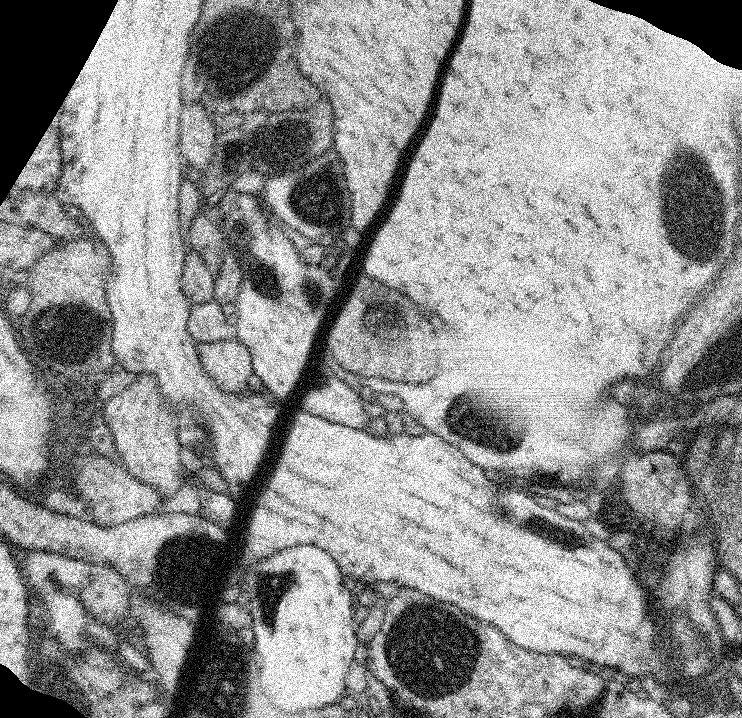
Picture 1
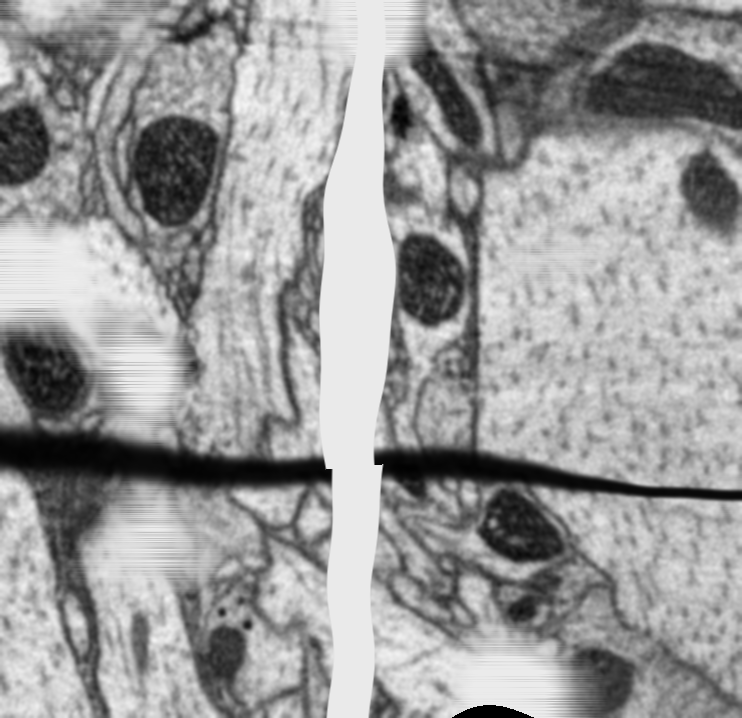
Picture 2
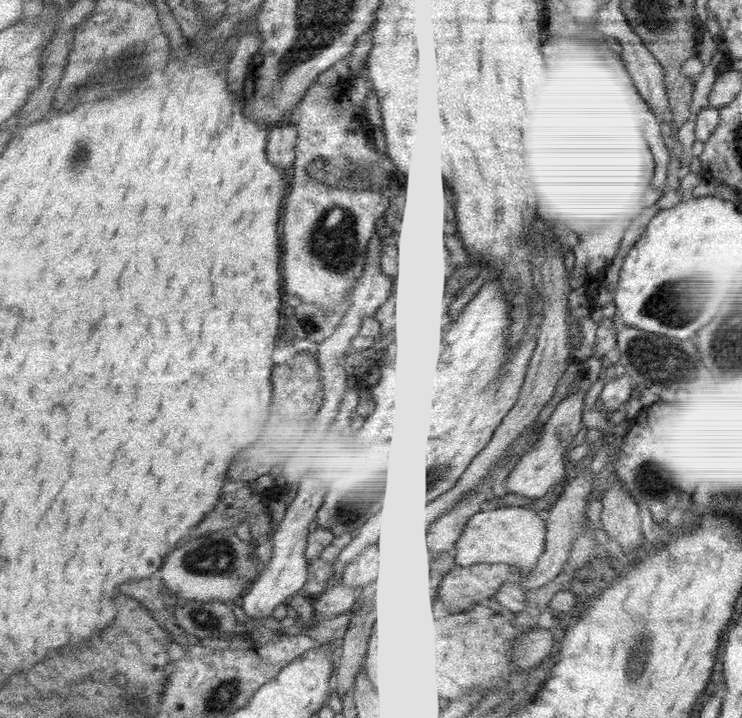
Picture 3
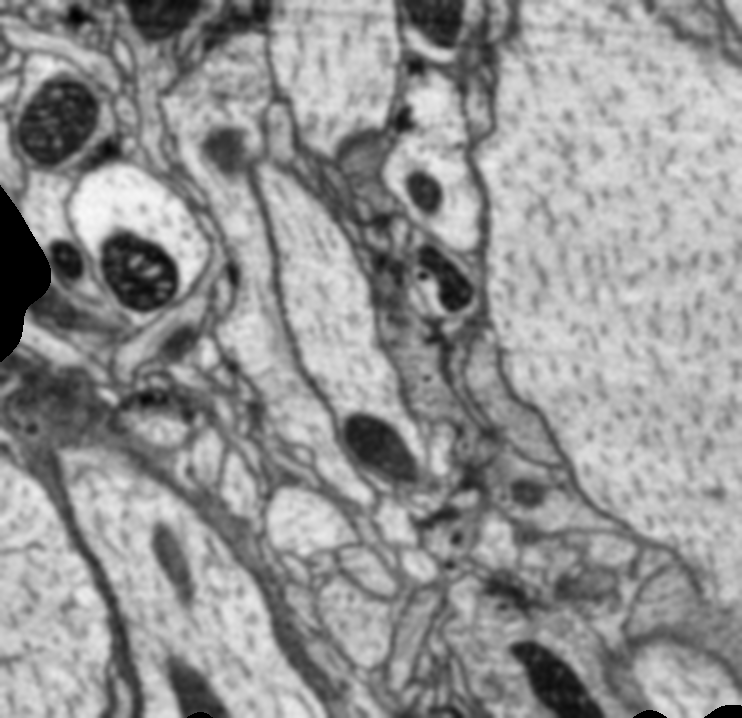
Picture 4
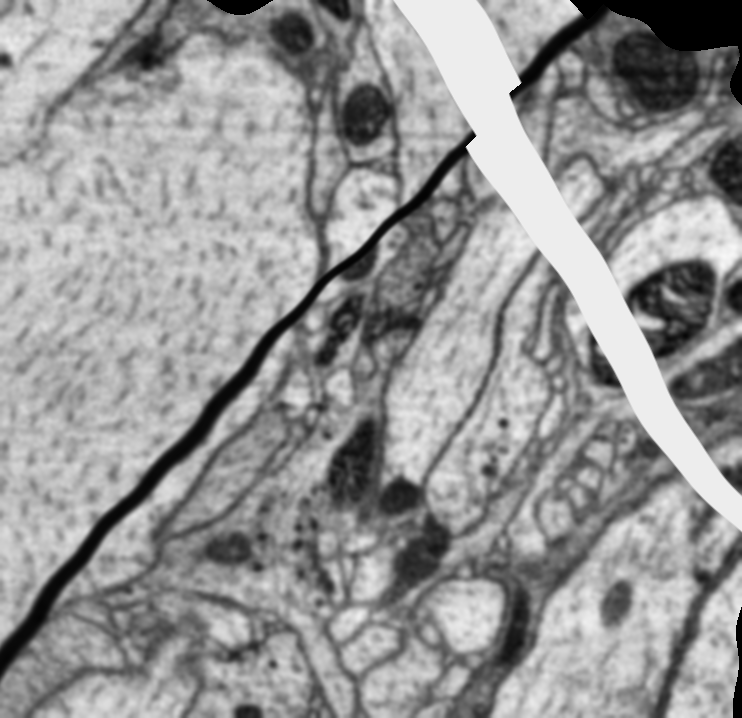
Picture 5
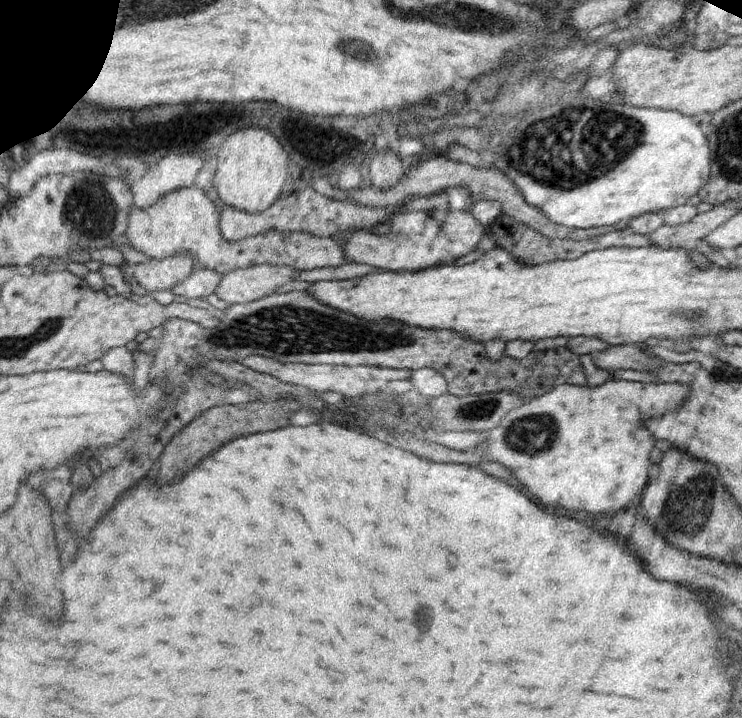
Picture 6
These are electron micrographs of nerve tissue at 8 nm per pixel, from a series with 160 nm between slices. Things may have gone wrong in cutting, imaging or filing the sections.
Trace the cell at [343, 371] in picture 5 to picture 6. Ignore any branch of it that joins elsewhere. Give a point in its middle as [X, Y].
[320, 376]

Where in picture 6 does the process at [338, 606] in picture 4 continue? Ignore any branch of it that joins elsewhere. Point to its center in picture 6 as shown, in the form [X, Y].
[187, 218]

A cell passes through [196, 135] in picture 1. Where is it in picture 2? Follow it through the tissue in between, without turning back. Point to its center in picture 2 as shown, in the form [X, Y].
[474, 590]

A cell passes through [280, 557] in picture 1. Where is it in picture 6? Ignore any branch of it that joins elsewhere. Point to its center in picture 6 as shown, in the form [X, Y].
[597, 164]

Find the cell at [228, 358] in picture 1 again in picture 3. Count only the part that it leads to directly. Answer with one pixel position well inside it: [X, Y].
[515, 536]

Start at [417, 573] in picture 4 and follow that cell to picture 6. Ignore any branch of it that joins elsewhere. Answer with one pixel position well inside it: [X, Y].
[201, 283]

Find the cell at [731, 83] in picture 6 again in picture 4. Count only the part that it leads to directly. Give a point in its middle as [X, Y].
[42, 207]

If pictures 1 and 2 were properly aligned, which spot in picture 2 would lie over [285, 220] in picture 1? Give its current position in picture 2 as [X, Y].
[479, 532]

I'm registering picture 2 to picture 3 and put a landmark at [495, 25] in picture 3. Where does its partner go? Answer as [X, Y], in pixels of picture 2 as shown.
[280, 28]

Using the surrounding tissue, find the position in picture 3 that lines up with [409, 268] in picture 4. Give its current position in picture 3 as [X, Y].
[366, 302]

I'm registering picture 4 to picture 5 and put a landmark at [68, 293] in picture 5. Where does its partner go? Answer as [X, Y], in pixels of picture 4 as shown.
[731, 216]

